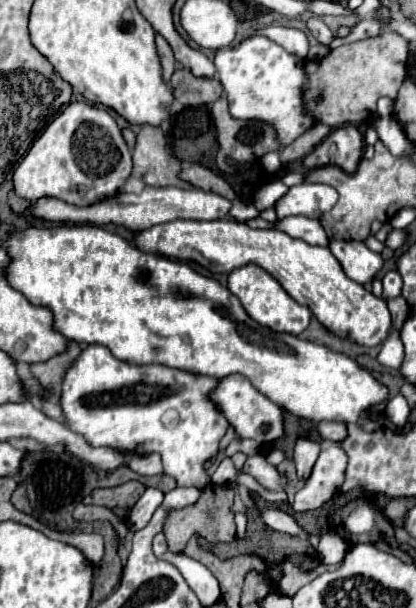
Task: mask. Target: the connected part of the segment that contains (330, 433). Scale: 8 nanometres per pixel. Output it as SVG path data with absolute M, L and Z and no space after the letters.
M320 422L318 432L322 434L324 440L334 440L334 442L342 442L348 436L346 426L340 422Z

